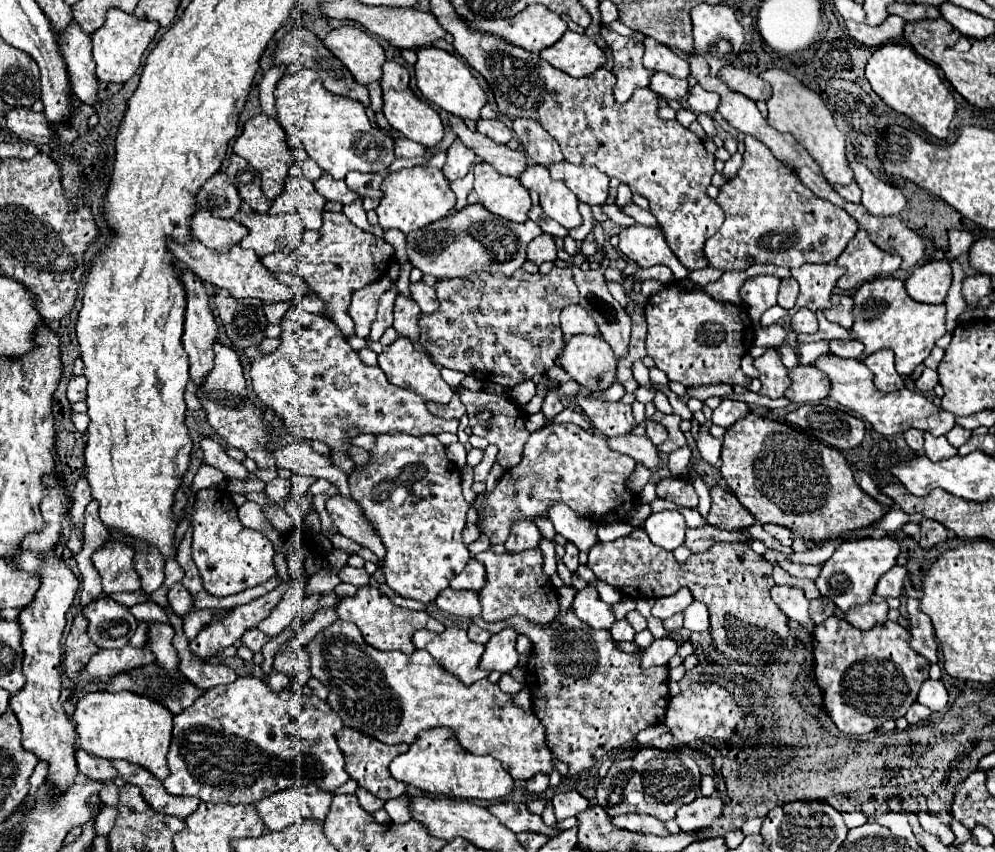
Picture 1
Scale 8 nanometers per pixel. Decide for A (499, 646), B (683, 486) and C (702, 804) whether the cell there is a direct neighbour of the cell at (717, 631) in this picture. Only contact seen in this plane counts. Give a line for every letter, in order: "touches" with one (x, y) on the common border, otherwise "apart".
A: apart
B: apart
C: apart

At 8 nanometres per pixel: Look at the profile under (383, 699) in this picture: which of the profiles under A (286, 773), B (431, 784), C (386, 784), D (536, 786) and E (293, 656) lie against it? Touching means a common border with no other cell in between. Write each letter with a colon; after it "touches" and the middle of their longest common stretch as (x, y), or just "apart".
A: touches (335, 711)
B: touches (464, 748)
C: touches (374, 737)
D: touches (535, 774)
E: touches (309, 660)

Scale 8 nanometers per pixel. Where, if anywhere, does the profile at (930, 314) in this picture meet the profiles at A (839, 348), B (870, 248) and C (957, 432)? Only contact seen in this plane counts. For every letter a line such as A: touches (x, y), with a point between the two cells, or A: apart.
A: touches (862, 344)
B: touches (872, 279)
C: apart

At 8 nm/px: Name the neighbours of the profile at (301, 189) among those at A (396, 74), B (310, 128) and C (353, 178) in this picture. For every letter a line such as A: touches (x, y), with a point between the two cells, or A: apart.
A: apart
B: apart
C: apart

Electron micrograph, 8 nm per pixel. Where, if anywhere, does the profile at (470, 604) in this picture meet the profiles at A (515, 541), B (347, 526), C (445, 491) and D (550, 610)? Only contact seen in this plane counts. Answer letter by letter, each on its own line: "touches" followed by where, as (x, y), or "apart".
A: apart
B: apart
C: touches (438, 593)
D: touches (480, 604)

